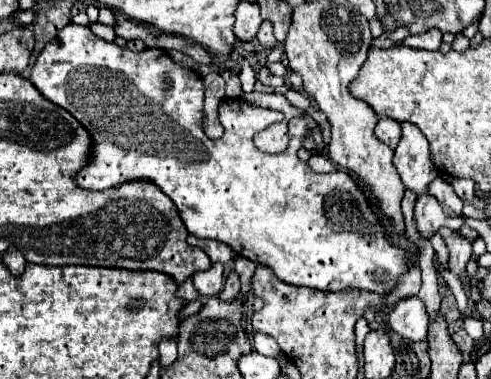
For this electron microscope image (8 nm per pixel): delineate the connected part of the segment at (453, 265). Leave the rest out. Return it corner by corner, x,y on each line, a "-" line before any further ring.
442,227
438,233
444,237
444,243
446,243
448,251
450,251
450,259
448,259
450,273
464,279
466,277
466,263
472,257
472,243
462,239
456,231
452,231
448,227

